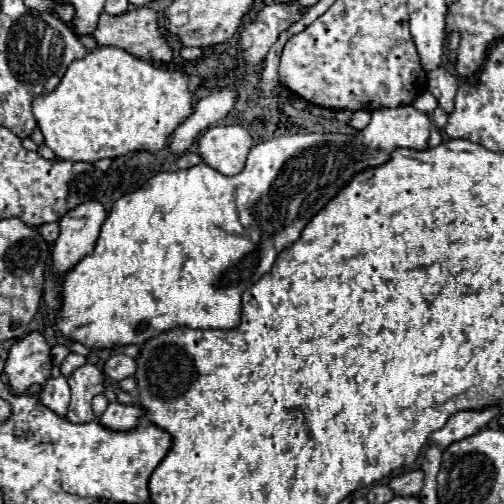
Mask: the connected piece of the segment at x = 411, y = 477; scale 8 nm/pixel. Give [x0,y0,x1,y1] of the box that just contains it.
[390,469,424,497]

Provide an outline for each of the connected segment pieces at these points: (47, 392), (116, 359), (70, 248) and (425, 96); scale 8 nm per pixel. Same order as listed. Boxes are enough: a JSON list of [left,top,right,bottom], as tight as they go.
[[40,377,70,417],[104,355,136,383],[52,201,106,279],[412,93,438,113]]

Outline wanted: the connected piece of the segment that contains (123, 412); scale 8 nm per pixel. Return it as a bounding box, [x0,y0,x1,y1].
[98,403,144,431]

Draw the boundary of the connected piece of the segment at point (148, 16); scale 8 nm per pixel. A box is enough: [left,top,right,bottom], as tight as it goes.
[92,7,174,63]

